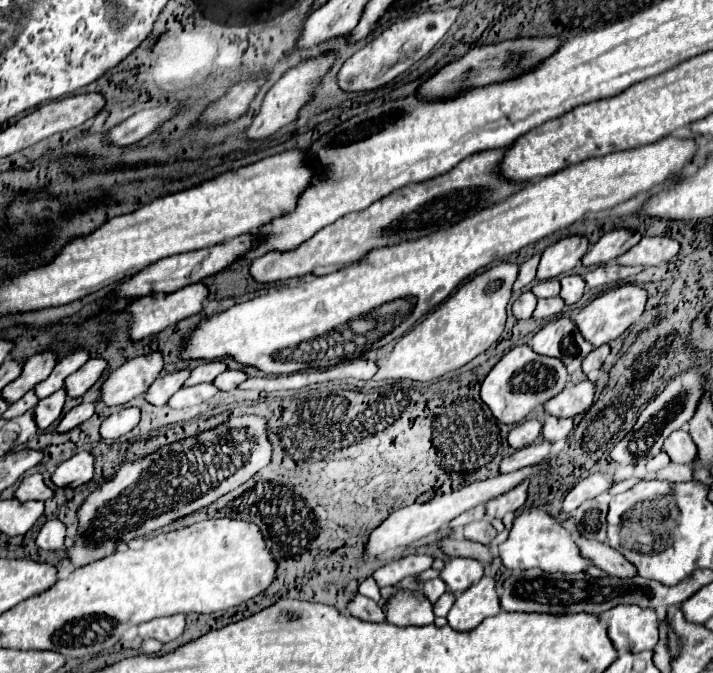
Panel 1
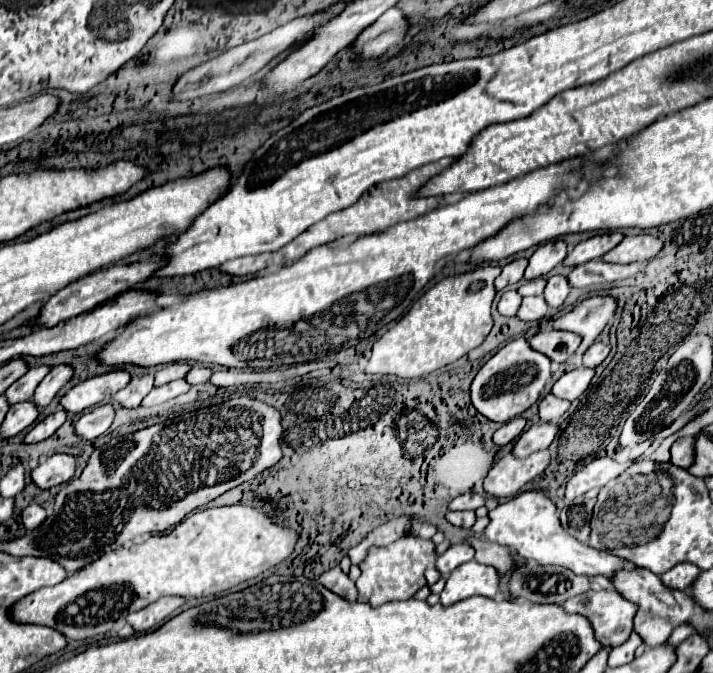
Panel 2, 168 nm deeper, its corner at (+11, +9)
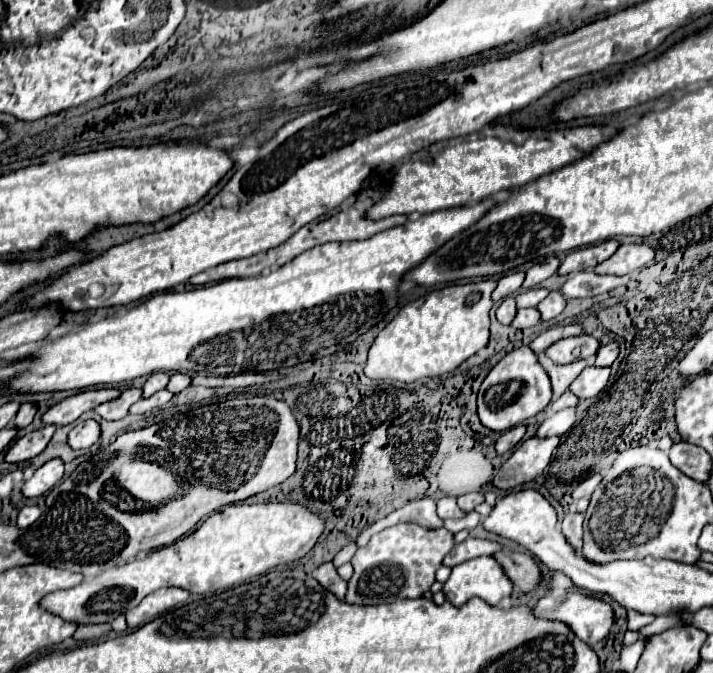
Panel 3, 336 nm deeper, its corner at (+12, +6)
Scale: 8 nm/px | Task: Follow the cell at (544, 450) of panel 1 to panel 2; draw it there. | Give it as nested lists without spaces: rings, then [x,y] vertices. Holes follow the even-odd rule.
[[[535,423],[519,437],[519,441],[513,447],[513,453],[517,457],[525,457],[531,455],[533,451],[541,451],[553,443],[557,431],[559,431],[557,423]]]

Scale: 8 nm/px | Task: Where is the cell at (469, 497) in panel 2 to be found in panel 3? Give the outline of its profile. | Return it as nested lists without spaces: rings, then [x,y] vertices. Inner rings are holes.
[[[472,492],[472,494],[464,494],[464,496],[458,496],[458,508],[464,510],[464,512],[472,512],[478,504],[484,502],[484,494],[478,494],[478,492]]]

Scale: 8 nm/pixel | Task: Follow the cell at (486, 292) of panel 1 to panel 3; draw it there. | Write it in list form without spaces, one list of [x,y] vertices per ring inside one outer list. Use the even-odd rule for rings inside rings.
[[[486,278],[480,282],[468,282],[468,284],[450,284],[440,290],[432,290],[426,296],[408,302],[398,316],[378,334],[374,344],[368,352],[368,362],[364,366],[364,374],[374,380],[398,380],[398,382],[416,382],[420,378],[428,376],[440,376],[456,370],[466,358],[476,354],[480,348],[488,342],[490,332],[490,318],[488,312],[492,308],[492,290],[496,288],[494,278]]]

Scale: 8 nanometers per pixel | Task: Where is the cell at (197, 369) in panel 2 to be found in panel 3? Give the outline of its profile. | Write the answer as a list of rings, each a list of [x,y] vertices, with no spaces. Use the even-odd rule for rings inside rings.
[[[172,374],[172,378],[170,378],[170,382],[168,382],[166,388],[176,394],[176,392],[182,392],[184,388],[188,388],[190,382],[192,382],[192,378],[188,374]]]

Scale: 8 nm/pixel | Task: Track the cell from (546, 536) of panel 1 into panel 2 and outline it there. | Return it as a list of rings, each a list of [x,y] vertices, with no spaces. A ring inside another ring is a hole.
[[[523,491],[517,493],[513,499],[501,501],[493,511],[489,511],[489,525],[485,527],[485,537],[489,541],[501,543],[517,551],[525,559],[533,559],[539,565],[559,565],[575,575],[603,575],[613,579],[619,569],[635,569],[635,565],[623,557],[611,555],[607,551],[593,549],[575,537],[571,537],[559,523],[559,515],[555,503],[545,497],[541,491]]]

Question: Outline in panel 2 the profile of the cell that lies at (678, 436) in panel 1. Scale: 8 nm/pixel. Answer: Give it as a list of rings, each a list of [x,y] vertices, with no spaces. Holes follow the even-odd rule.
[[[681,437],[671,447],[671,461],[677,467],[689,469],[695,461],[695,439],[693,437]]]

